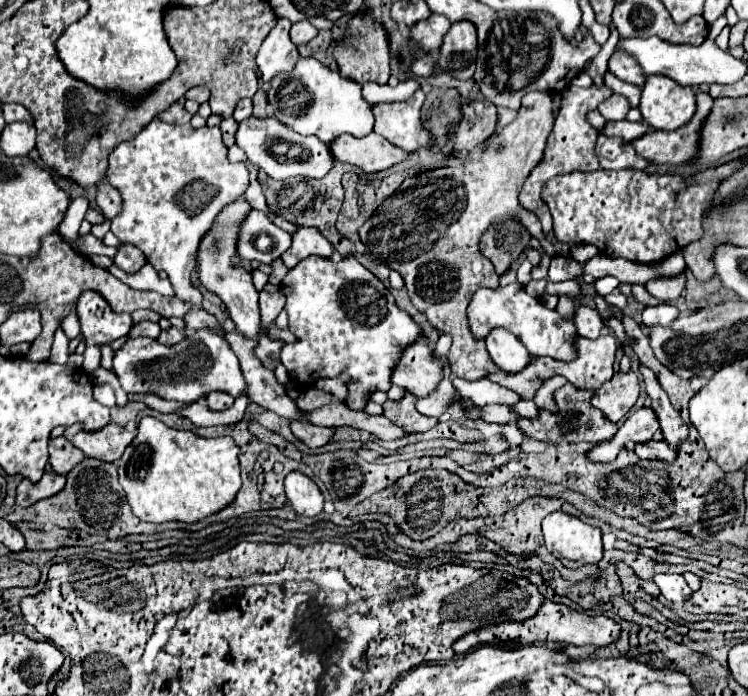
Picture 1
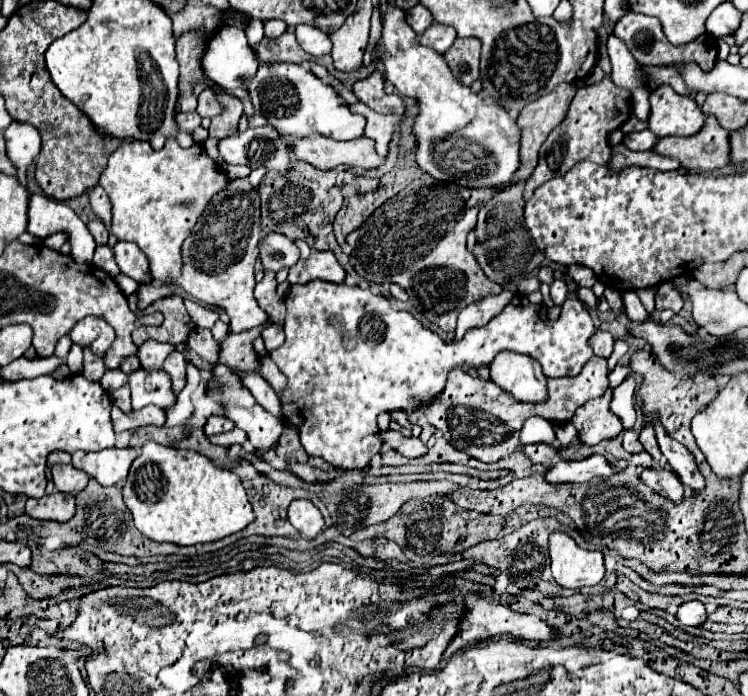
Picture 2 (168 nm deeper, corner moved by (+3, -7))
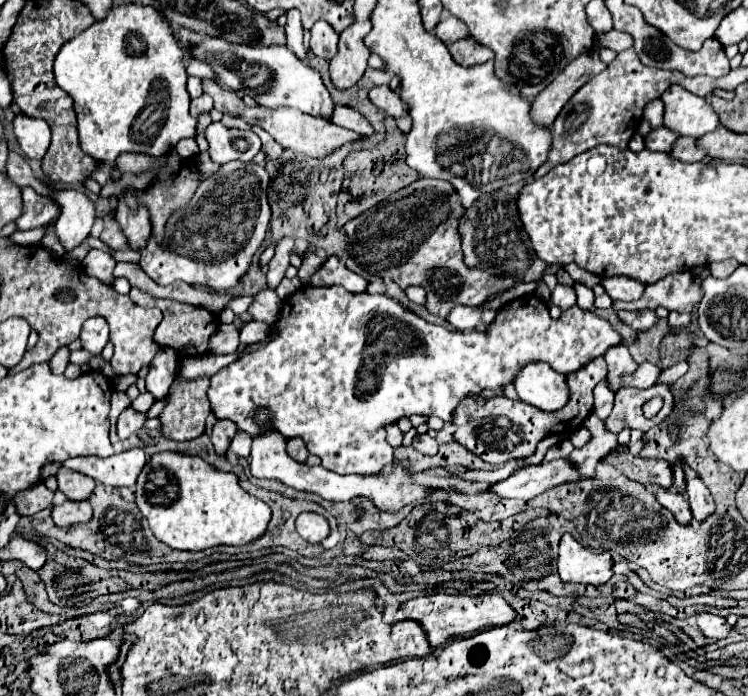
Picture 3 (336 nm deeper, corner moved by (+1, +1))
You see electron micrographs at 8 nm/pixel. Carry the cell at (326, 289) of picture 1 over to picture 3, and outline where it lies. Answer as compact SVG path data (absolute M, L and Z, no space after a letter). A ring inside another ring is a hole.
M306 285L304 289L298 289L292 297L288 297L284 301L284 313L282 317L278 319L278 325L276 325L276 331L274 331L274 337L268 345L264 345L260 351L252 351L252 353L244 353L236 363L220 369L216 375L212 375L210 379L210 387L208 387L208 399L210 399L210 409L212 413L216 415L216 419L230 419L238 425L238 431L244 431L248 433L250 437L256 437L264 431L262 425L258 425L254 421L254 413L256 409L268 409L272 413L272 429L276 429L284 439L294 439L294 437L302 437L304 443L306 443L306 449L312 453L312 455L318 455L322 459L322 467L328 469L328 471L334 471L334 473L360 473L360 475L374 475L374 473L380 473L382 467L386 463L392 461L392 447L386 443L386 425L390 423L396 423L398 419L402 417L410 417L414 413L418 415L436 415L440 417L442 421L450 423L452 417L454 417L454 409L458 407L460 401L464 401L466 397L478 397L484 389L490 389L492 393L502 393L502 389L506 385L510 385L514 381L514 375L526 367L528 363L536 363L536 361L544 361L548 363L554 371L558 373L572 373L572 371L578 371L580 367L584 367L586 363L590 363L592 359L596 357L602 357L606 355L606 351L610 347L616 347L622 343L622 335L616 333L612 329L612 325L606 321L606 319L600 319L596 317L592 311L582 311L578 305L570 307L568 311L564 311L558 319L550 319L548 315L548 305L538 299L536 295L526 295L526 297L518 297L510 303L506 303L500 311L498 311L498 317L496 321L486 327L486 331L470 331L470 333L460 333L460 331L449 331L445 327L435 325L432 323L426 323L424 319L420 319L416 313L404 309L400 303L392 301L388 295L372 295L372 293L348 293L344 291L340 285L330 285L330 287L312 287L312 285Z

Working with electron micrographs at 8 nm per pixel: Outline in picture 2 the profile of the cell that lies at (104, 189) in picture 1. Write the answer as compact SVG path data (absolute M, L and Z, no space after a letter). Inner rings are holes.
M98 185L98 187L90 189L88 195L90 195L92 211L94 211L106 225L110 225L110 219L112 219L112 203L110 203L110 197L106 195L106 191Z

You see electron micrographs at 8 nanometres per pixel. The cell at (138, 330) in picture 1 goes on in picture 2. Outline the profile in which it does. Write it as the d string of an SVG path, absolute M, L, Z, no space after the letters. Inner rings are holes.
M148 339L148 341L144 341L138 347L138 357L140 357L140 363L144 367L162 369L162 363L164 363L166 355L172 353L172 351L174 351L174 345L172 343L160 343L160 341Z

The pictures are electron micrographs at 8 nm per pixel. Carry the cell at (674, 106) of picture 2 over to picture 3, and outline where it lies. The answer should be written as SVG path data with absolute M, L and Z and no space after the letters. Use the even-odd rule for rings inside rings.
M672 85L662 95L664 101L664 127L674 133L702 137L720 125L718 113L706 99L684 91L680 85Z

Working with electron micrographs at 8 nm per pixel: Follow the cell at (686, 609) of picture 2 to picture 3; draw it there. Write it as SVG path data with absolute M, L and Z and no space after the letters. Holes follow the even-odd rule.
M700 613L694 617L700 631L708 637L708 639L724 639L730 635L732 627L726 623L724 617L718 615L710 615L710 613Z

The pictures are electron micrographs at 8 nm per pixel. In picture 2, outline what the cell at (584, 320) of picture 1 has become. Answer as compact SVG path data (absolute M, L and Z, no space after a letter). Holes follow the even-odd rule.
M598 329L598 331L590 337L590 347L592 347L594 355L608 357L610 351L612 351L612 343L614 343L614 337L612 337L608 331L602 331L602 329Z

